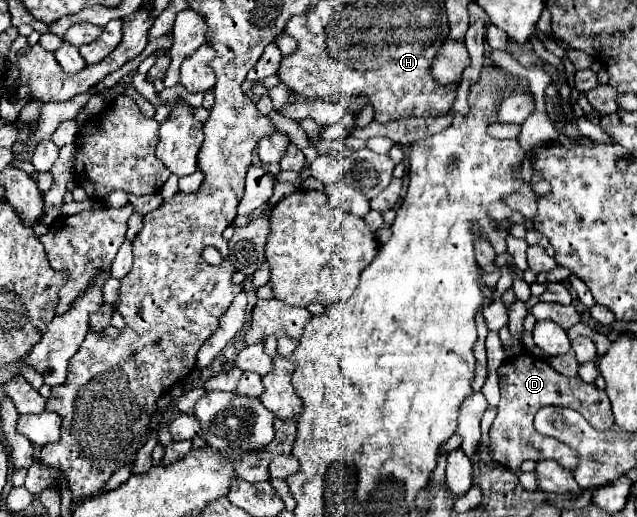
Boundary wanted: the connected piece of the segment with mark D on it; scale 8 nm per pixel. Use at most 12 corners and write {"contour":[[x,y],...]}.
{"contour":[[530,351],[498,367],[494,461],[554,459],[574,449],[538,435],[544,405],[572,407],[594,429],[614,425],[606,391],[556,373]]}

